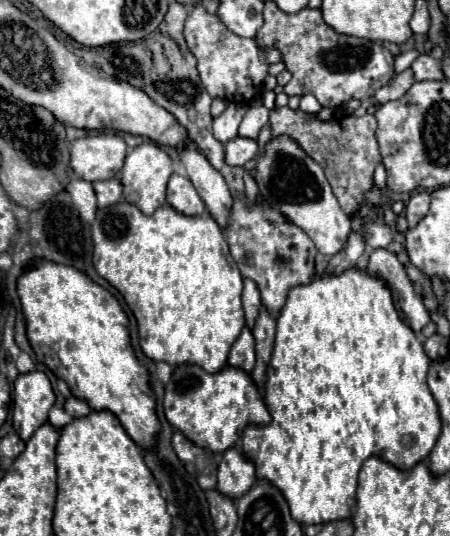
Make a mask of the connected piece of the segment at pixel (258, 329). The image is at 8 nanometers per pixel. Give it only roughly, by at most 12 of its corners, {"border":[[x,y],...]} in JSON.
{"border":[[262,306],[252,328],[256,366],[252,378],[264,386],[264,368],[272,356],[276,320]]}

